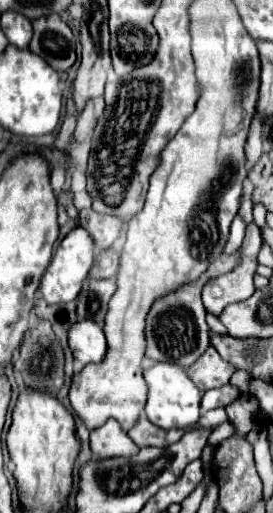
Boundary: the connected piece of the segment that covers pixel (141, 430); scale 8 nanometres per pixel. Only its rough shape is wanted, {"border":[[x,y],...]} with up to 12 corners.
{"border":[[140,417],[128,435],[138,447],[166,447],[182,429],[158,429]]}

